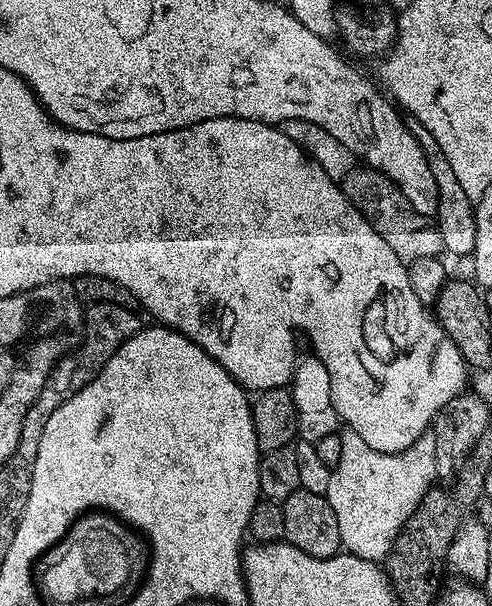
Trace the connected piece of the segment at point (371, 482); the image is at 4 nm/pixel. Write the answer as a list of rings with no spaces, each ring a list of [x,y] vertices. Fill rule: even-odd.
[[[345,427],[339,435],[342,454],[326,495],[334,518],[338,518],[341,545],[363,560],[383,561],[407,520],[417,515],[420,499],[429,495],[428,487],[436,476],[436,438],[422,435],[405,452],[393,454],[370,450],[355,427]]]

